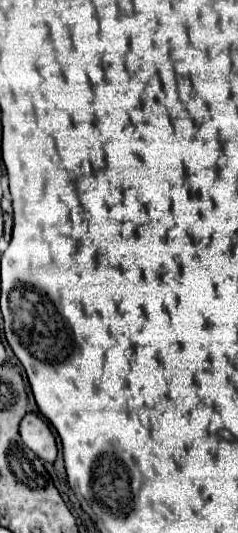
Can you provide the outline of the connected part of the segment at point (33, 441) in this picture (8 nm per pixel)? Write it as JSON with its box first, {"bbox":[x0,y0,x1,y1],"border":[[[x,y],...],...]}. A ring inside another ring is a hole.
{"bbox":[20,414,56,462],"border":[[[26,414],[24,420],[20,422],[20,436],[24,444],[42,460],[54,462],[56,460],[56,440],[54,434],[50,432],[48,424],[36,416],[36,414]]]}

